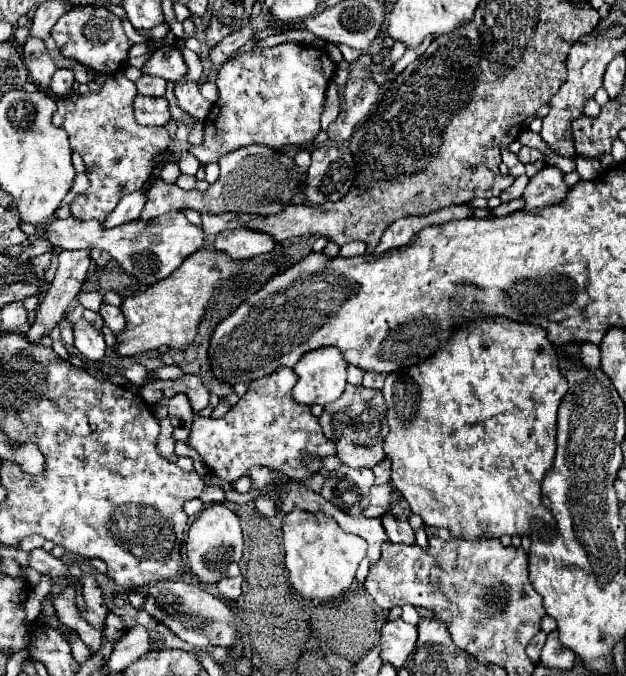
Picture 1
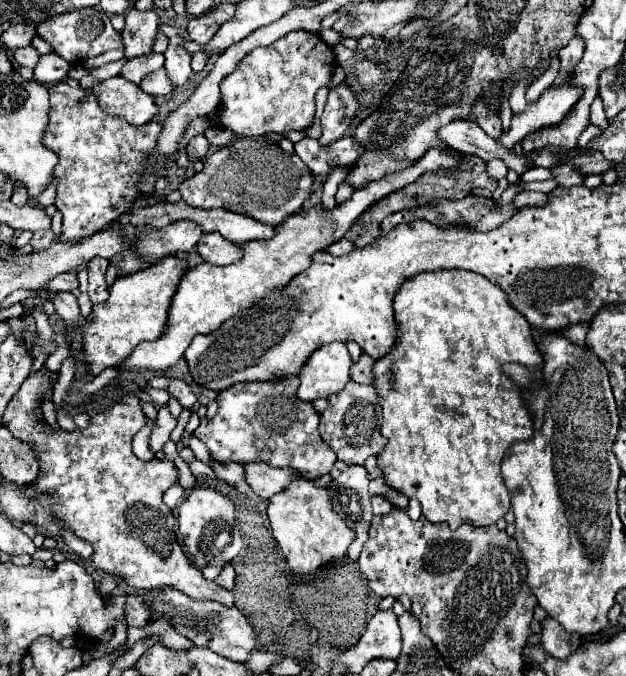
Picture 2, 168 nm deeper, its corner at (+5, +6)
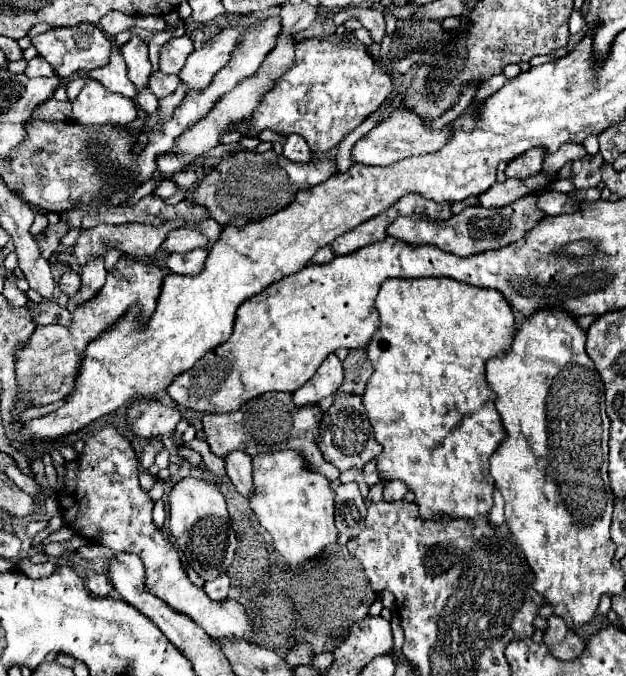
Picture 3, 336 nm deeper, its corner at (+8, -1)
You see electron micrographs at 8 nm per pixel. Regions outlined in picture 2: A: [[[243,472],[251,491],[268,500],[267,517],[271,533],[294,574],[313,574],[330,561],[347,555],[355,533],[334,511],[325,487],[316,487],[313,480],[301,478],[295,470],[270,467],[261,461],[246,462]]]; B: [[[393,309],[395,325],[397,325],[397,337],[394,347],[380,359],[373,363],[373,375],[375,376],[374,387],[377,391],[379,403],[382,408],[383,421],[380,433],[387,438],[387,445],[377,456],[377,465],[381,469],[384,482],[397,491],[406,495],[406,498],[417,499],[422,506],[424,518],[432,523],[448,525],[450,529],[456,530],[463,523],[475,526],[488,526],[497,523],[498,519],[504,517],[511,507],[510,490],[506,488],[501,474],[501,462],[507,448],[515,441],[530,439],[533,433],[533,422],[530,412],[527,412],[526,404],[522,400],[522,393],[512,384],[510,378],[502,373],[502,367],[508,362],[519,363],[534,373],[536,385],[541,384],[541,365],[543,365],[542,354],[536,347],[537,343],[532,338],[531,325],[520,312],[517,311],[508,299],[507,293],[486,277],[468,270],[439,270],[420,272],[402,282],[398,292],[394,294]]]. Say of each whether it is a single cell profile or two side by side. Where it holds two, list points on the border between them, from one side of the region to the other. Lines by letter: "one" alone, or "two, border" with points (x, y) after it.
A: two, border (300, 478), (296, 477), (290, 480), (284, 488), (276, 492), (268, 500)
B: one

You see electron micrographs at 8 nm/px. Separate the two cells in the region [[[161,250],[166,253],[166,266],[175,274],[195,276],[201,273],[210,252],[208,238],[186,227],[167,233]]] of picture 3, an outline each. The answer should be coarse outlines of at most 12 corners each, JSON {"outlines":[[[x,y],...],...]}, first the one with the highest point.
{"outlines":[[[180,227],[167,233],[161,250],[166,255],[208,249],[208,238]],[[210,249],[166,255],[175,274],[195,276],[205,267]]]}

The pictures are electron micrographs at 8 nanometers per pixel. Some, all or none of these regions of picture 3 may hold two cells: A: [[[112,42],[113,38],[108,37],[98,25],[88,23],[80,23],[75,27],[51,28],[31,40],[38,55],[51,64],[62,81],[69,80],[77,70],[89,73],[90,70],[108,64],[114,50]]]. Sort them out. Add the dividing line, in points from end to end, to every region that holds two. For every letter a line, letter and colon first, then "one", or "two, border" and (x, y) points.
A: one

